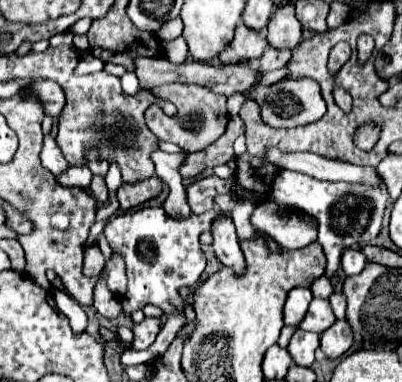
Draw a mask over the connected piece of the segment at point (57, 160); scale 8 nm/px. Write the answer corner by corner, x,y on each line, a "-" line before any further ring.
50,133
44,135
44,147
42,147
42,151
40,151
40,161
42,161
42,165
44,165
52,175
56,175
56,177
62,175
62,173
70,167
68,161
64,159
64,155
62,155
56,139
54,139

